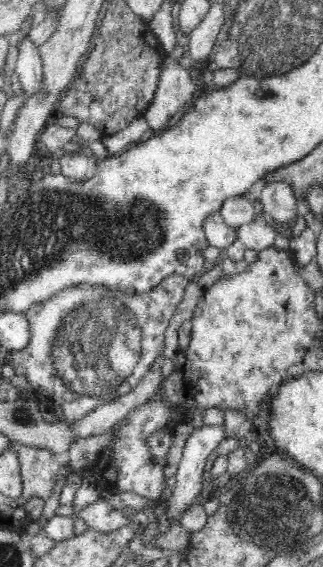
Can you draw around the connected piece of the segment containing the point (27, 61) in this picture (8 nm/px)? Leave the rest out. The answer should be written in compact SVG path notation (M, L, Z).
M25 37L18 43L16 72L26 96L43 93L42 59L38 47Z

